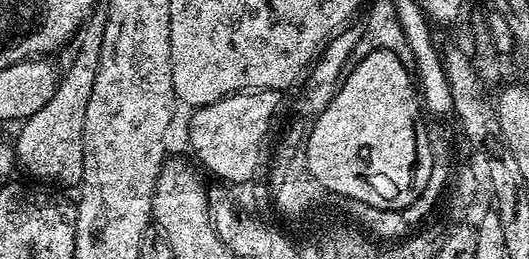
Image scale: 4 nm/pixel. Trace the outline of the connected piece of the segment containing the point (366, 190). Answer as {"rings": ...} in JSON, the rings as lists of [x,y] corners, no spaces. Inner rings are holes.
{"rings":[[[371,51],[346,73],[329,105],[315,116],[308,130],[308,169],[314,180],[336,197],[370,203],[370,207],[402,210],[414,203],[422,195],[431,171],[431,151],[416,146],[416,120],[420,113],[422,105],[414,77],[402,67],[402,59],[394,51]]]}

